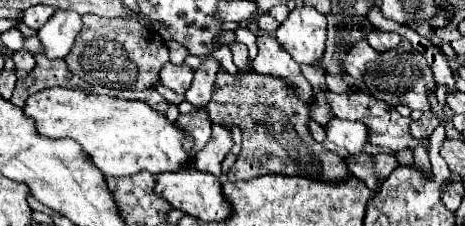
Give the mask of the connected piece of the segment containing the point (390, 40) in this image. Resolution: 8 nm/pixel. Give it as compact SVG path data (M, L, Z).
M374 27L374 29L368 33L368 37L366 37L368 43L380 47L382 51L396 47L396 45L400 43L400 39L402 39L402 37L400 37L398 33L386 33L386 31L380 31L380 29L376 29L376 27Z

